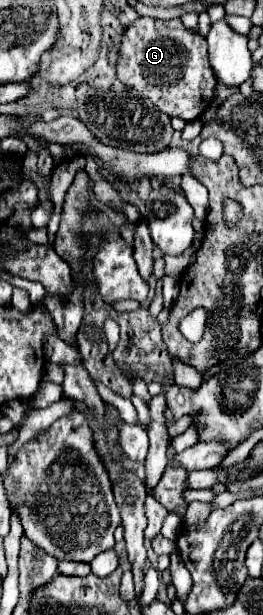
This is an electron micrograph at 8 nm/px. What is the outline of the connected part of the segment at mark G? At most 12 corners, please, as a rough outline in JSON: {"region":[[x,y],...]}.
{"region":[[180,19],[126,27],[118,79],[168,117],[216,95],[206,39]]}

